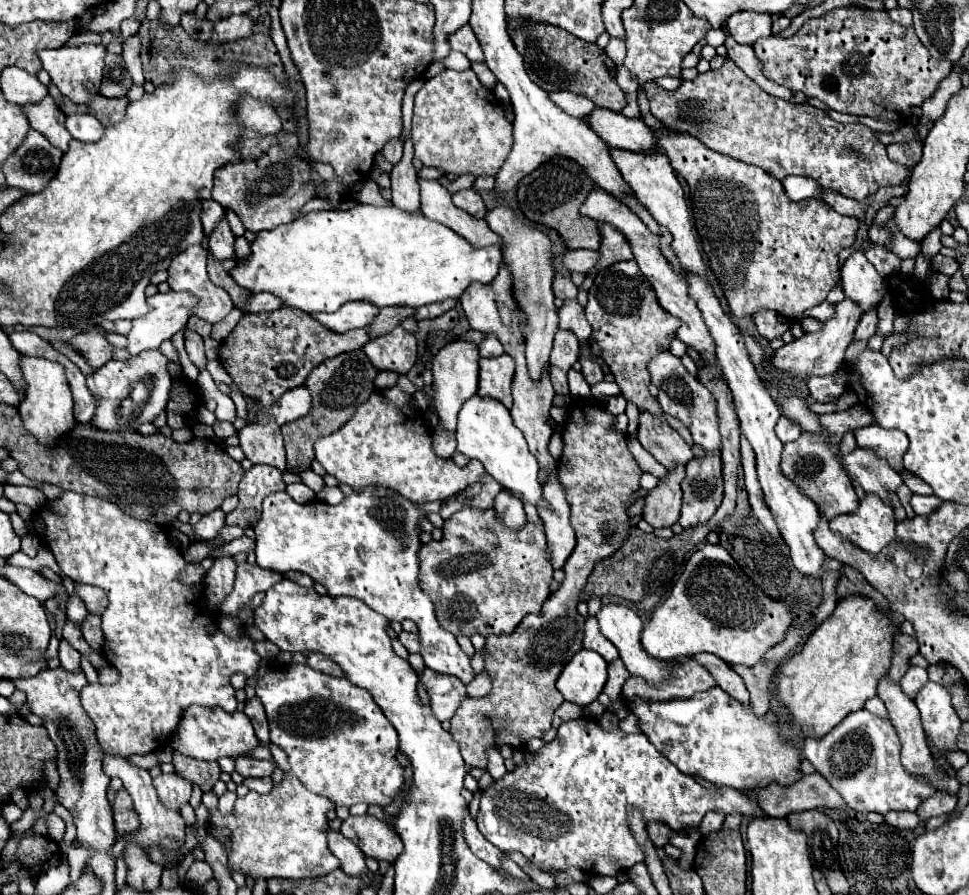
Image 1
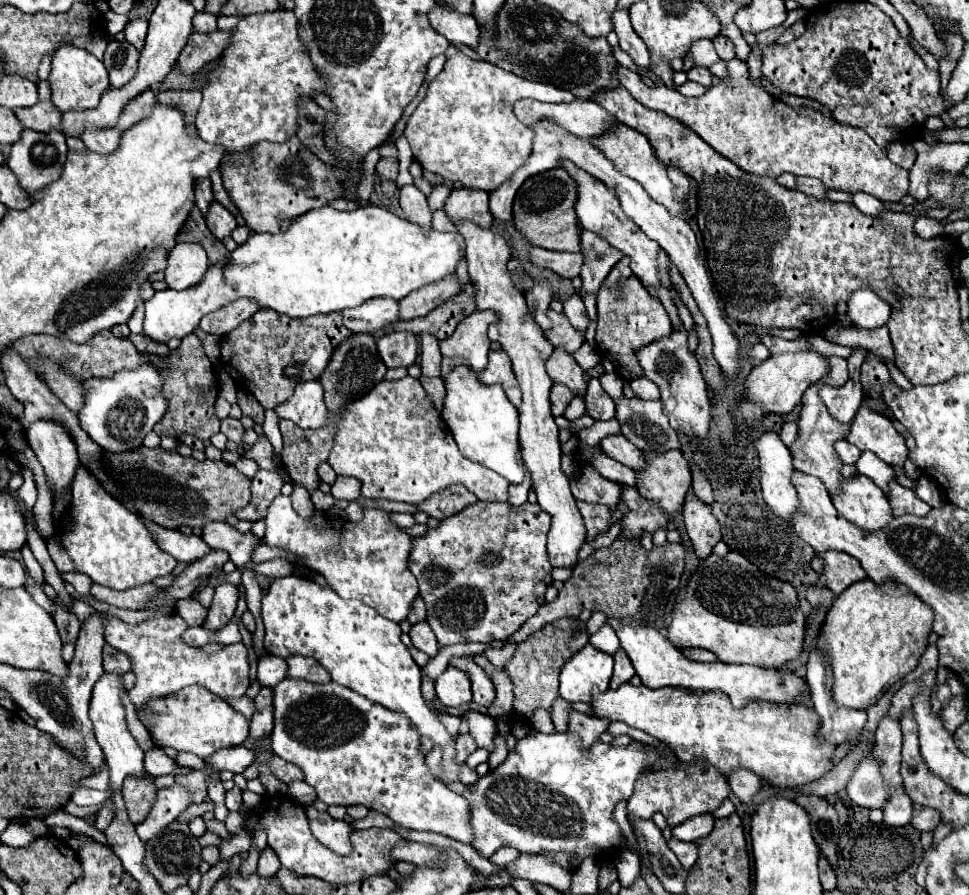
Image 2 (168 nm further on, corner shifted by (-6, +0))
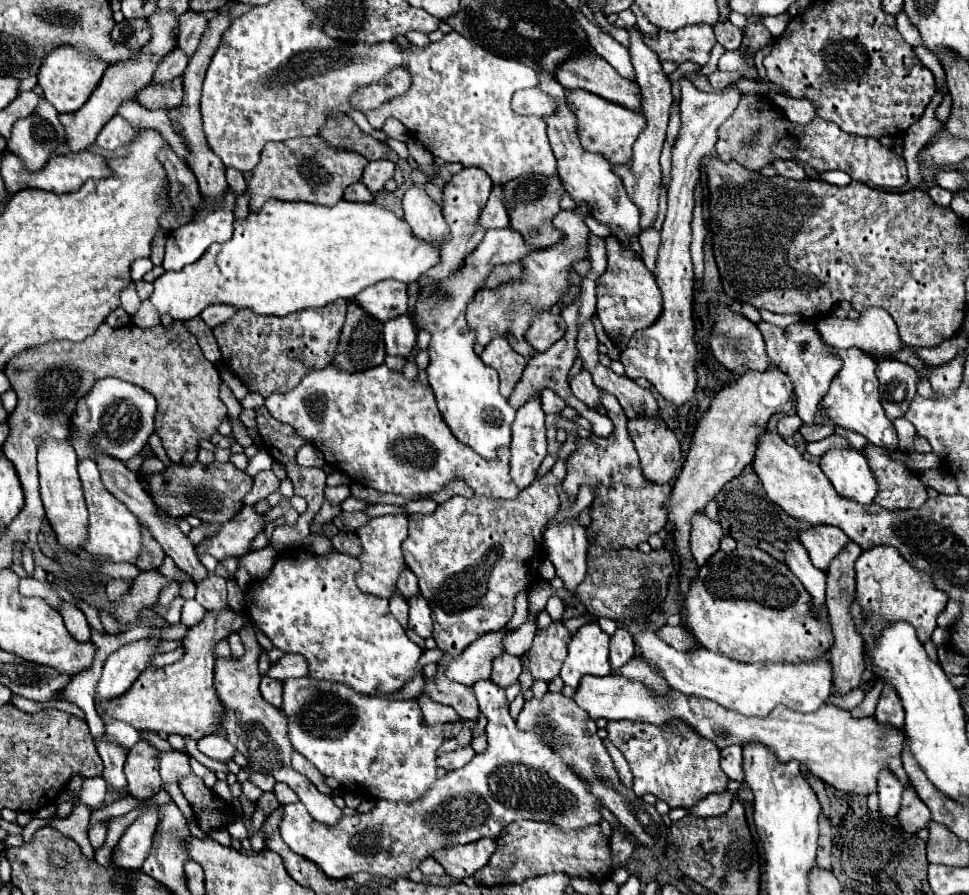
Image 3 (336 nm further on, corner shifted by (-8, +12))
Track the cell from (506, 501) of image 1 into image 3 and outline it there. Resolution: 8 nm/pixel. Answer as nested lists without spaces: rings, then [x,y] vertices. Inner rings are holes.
[[[536,395],[516,411],[512,423],[512,459],[510,475],[524,489],[536,479],[536,471],[546,457],[546,427],[540,397]]]

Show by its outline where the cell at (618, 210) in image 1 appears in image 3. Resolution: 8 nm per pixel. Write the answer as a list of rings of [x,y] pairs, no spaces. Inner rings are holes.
[[[536,69],[540,85],[538,89],[546,95],[550,95],[556,101],[556,111],[552,115],[542,117],[548,125],[548,139],[554,151],[554,157],[558,161],[558,177],[564,185],[564,189],[570,193],[570,197],[576,203],[586,201],[588,205],[592,205],[592,213],[598,221],[606,223],[612,233],[624,243],[628,245],[628,235],[638,235],[638,221],[640,221],[640,213],[636,209],[636,205],[626,197],[626,191],[622,189],[622,179],[612,171],[612,165],[602,157],[602,155],[592,155],[588,151],[582,149],[580,141],[578,141],[578,133],[576,133],[576,121],[574,121],[574,113],[568,109],[566,105],[566,97],[564,97],[564,87],[554,79],[552,73]]]

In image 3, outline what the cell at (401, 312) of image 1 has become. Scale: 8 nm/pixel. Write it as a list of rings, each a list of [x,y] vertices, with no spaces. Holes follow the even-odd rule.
[[[466,167],[460,173],[456,173],[450,183],[446,183],[446,187],[444,187],[444,203],[442,203],[442,215],[444,215],[448,227],[450,227],[452,239],[440,249],[440,263],[436,267],[432,267],[418,281],[420,287],[428,285],[428,277],[432,277],[434,281],[442,281],[450,273],[458,271],[462,267],[462,259],[468,253],[472,253],[476,249],[476,245],[482,241],[484,229],[478,229],[478,217],[480,217],[480,211],[484,209],[484,205],[488,201],[490,191],[492,191],[492,181],[490,181],[488,173],[482,171],[482,169],[478,169],[478,167]]]

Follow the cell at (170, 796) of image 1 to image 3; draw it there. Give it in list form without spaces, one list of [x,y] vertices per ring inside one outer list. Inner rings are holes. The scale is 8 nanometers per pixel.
[[[156,809],[140,815],[120,837],[118,845],[112,851],[114,865],[120,869],[140,869],[146,861],[152,845],[152,835],[156,831],[158,813]]]

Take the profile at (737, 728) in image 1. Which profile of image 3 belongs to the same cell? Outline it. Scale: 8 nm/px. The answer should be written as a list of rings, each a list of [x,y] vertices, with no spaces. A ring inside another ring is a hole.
[[[586,675],[580,679],[580,685],[572,697],[578,707],[582,707],[592,719],[630,719],[630,721],[648,721],[654,725],[668,723],[672,719],[688,721],[694,731],[702,737],[714,739],[716,745],[722,749],[726,745],[738,743],[744,745],[748,741],[756,741],[766,745],[780,757],[780,761],[800,761],[808,765],[808,771],[820,777],[826,785],[856,795],[870,795],[876,793],[878,775],[882,769],[890,769],[904,789],[910,789],[908,775],[902,767],[902,749],[904,749],[904,733],[896,729],[880,729],[880,723],[874,717],[852,717],[850,711],[822,705],[814,713],[798,713],[778,705],[768,717],[746,717],[736,711],[724,709],[722,705],[690,697],[678,691],[670,691],[666,697],[654,695],[642,683],[626,681],[624,677],[594,677]]]

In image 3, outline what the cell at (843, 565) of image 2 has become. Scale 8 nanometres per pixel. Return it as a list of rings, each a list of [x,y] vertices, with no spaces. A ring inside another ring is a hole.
[[[816,525],[800,533],[800,543],[808,551],[812,565],[826,571],[830,561],[846,547],[848,537],[838,527]]]

